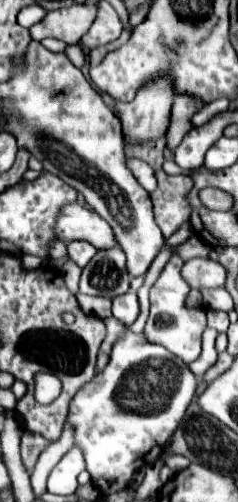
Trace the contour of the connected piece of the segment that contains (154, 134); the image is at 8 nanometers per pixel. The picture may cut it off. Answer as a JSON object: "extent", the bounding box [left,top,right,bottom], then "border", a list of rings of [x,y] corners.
{"extent":[116,77,174,145],"border":[[[168,77],[150,81],[146,87],[140,89],[136,99],[130,103],[116,101],[116,113],[118,113],[118,119],[122,123],[124,141],[128,145],[140,145],[140,143],[148,143],[148,141],[156,141],[156,139],[164,137],[168,131],[168,125],[170,125],[172,101],[174,101],[174,87],[172,87]]]}

